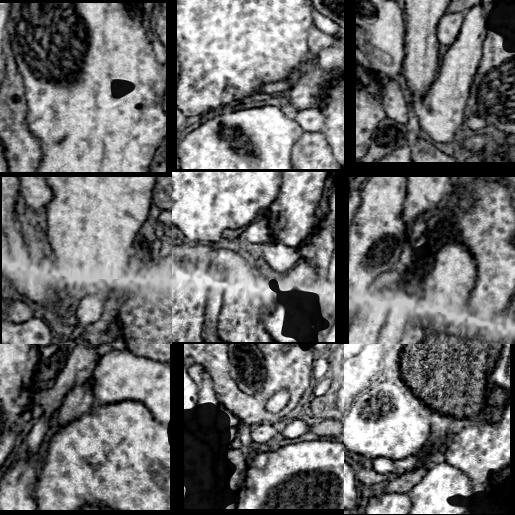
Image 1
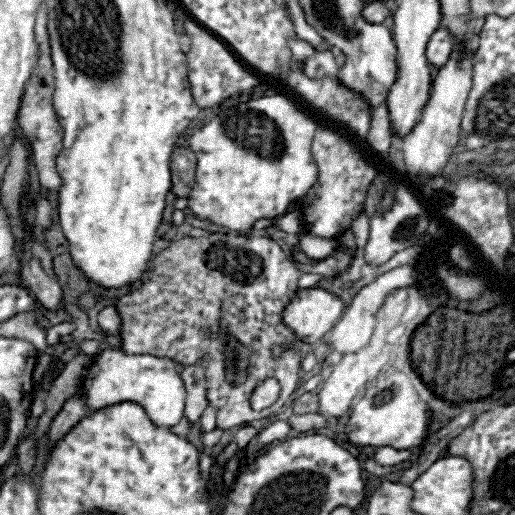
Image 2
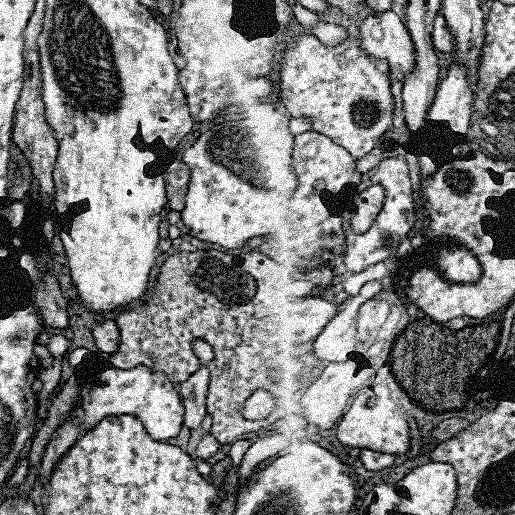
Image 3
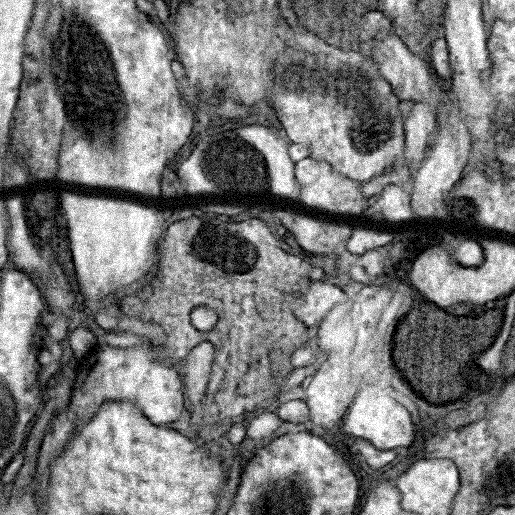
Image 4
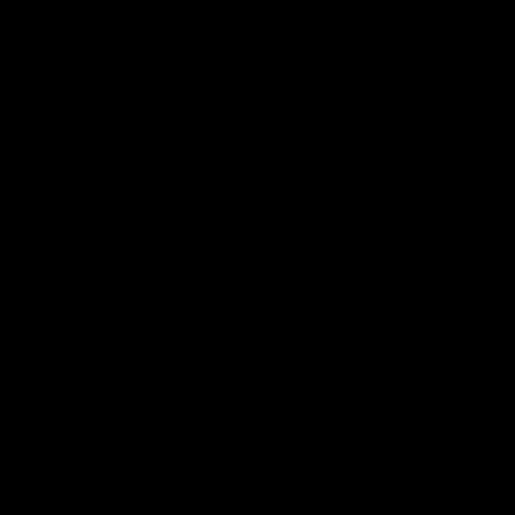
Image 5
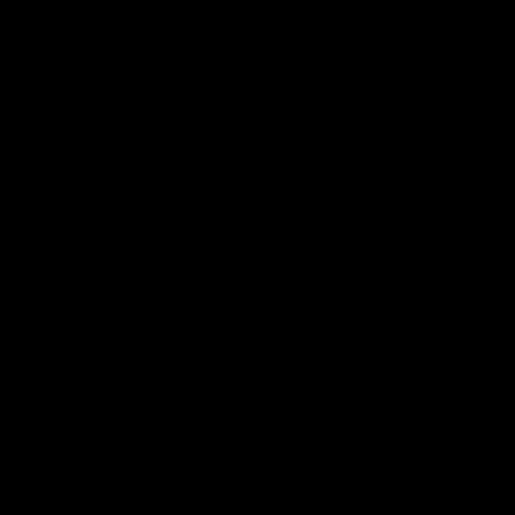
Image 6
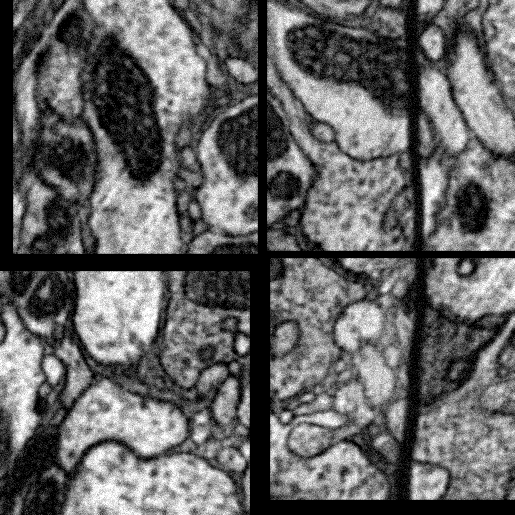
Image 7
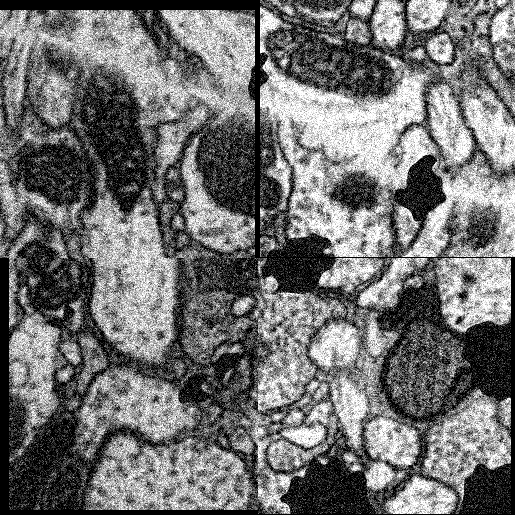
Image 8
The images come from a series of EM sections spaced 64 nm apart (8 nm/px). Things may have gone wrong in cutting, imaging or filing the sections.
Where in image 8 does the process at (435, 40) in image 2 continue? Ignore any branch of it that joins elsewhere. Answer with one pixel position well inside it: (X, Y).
(442, 51)

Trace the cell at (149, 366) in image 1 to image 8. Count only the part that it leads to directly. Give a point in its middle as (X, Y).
(154, 410)

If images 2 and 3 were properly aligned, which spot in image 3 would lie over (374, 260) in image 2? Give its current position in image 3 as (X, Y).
(356, 269)

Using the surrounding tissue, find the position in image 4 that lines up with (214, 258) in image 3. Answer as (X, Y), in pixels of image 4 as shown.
(214, 227)

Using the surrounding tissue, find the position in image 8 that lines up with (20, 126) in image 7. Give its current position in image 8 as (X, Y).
(7, 141)

